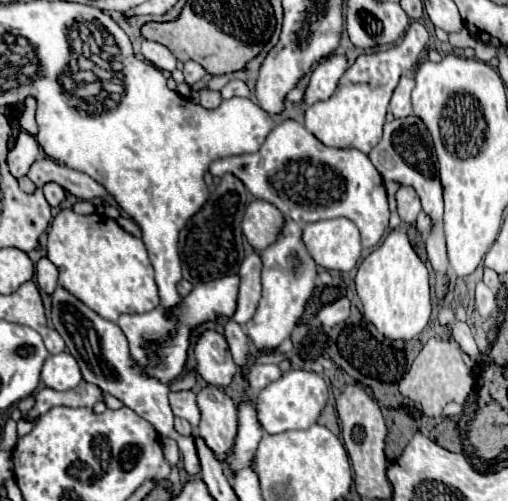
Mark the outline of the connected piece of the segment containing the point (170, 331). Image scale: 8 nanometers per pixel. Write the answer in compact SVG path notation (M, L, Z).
M232 275L232 277L220 277L216 281L196 285L192 293L184 297L184 301L178 307L172 309L172 319L164 317L162 307L156 307L142 315L122 315L118 319L118 325L130 343L130 353L134 361L144 365L146 373L158 377L162 383L174 381L184 371L192 327L202 325L206 321L214 321L220 315L232 317L236 311L238 283L240 283L240 277Z

